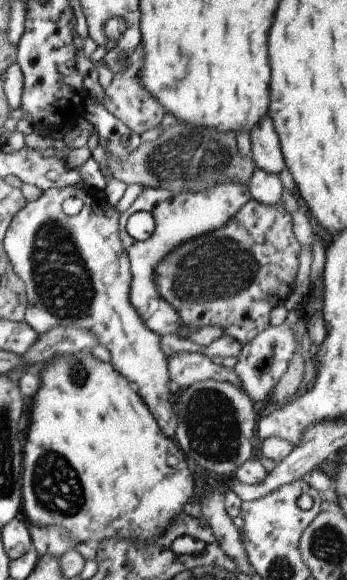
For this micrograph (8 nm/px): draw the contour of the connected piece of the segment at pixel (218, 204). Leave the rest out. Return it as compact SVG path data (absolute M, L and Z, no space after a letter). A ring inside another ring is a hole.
M225 182L200 192L173 194L163 188L143 188L133 204L120 213L119 227L123 247L130 259L132 280L129 299L144 324L158 336L176 333L189 337L190 331L180 322L178 311L159 293L154 276L155 268L168 253L190 239L222 228L249 200L247 184ZM137 212L149 212L155 220L155 229L149 239L137 241L126 230L129 217Z

